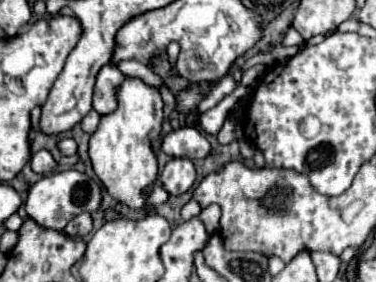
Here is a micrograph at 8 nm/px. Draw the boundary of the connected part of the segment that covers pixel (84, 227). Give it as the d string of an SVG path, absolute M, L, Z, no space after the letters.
M83 212L83 214L79 214L79 216L75 216L69 224L67 224L67 228L65 228L65 234L67 236L79 236L79 238L83 238L85 234L89 234L91 232L91 228L93 228L93 222L91 222L91 216L87 214L87 212Z

